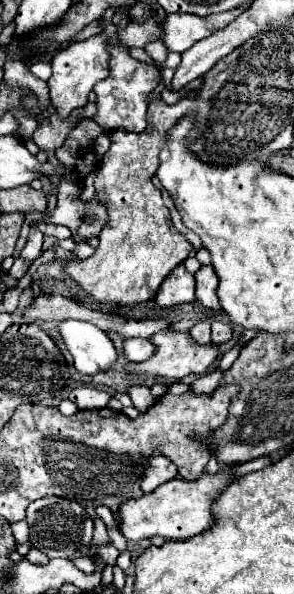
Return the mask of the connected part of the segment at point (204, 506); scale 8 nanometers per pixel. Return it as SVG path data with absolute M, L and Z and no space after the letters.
M221 467L217 475L203 473L195 481L175 477L173 481L157 487L157 491L153 493L145 493L139 499L127 499L117 511L119 531L129 541L143 541L153 535L161 535L165 539L189 539L197 533L203 533L215 521L211 507L215 503L215 497L219 497L219 493L223 493L231 483L231 469L233 467Z

